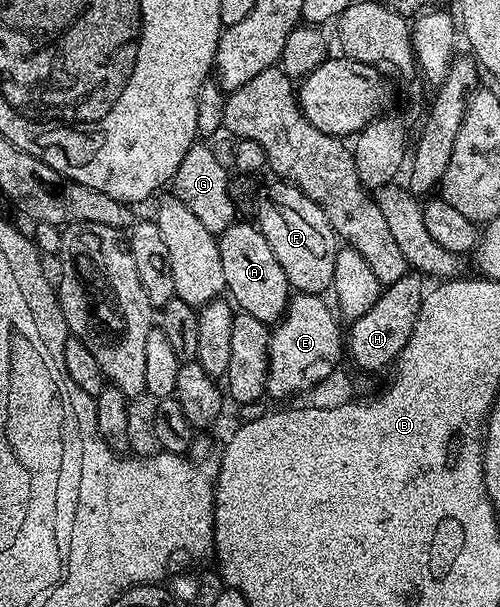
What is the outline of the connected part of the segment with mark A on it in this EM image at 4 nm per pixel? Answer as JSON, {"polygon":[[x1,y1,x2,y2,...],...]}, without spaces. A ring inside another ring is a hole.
{"polygon":[[237,221,218,236,224,286,227,294,229,296,232,294,231,302,240,311,250,313,250,317,258,317,258,321,272,325,288,307,290,298,288,278,286,273,282,273,282,265,278,265,278,257,274,257,274,249,270,249,259,227,248,223]]}

